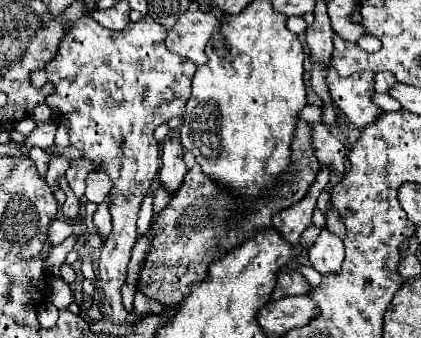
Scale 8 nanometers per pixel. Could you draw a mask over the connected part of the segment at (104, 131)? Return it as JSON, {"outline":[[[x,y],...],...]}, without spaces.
{"outline":[[[85,16],[63,38],[57,56],[47,62],[43,71],[31,74],[31,83],[37,88],[47,82],[55,84],[55,94],[45,104],[57,108],[57,122],[69,126],[71,146],[83,152],[85,160],[97,164],[97,170],[113,182],[107,194],[111,200],[113,234],[105,240],[99,258],[99,280],[105,292],[103,308],[113,322],[125,322],[127,318],[119,288],[125,282],[127,264],[137,240],[135,230],[141,202],[159,172],[159,144],[153,138],[153,130],[185,114],[191,80],[197,70],[197,64],[167,50],[165,36],[167,30],[151,16],[129,22],[119,32],[101,28],[91,16]]]}

